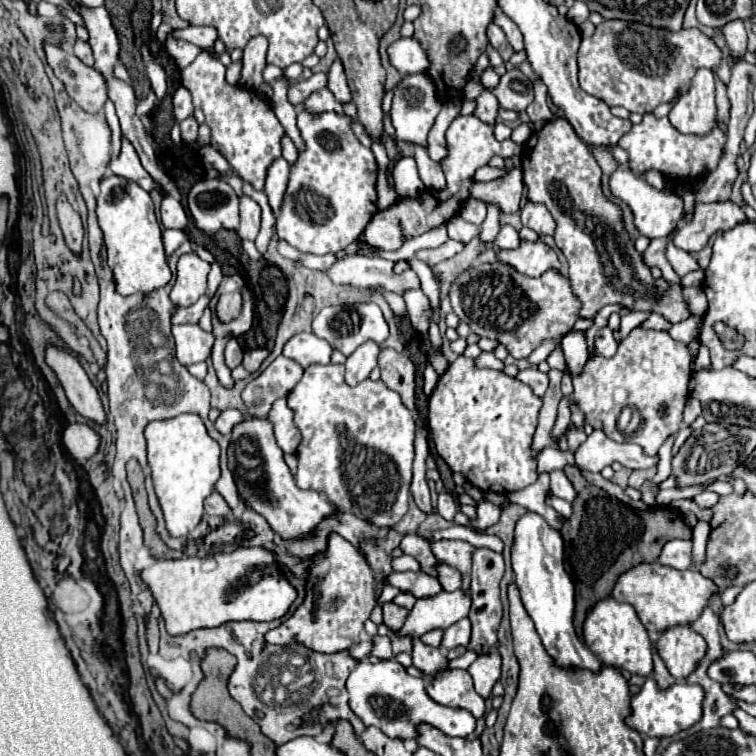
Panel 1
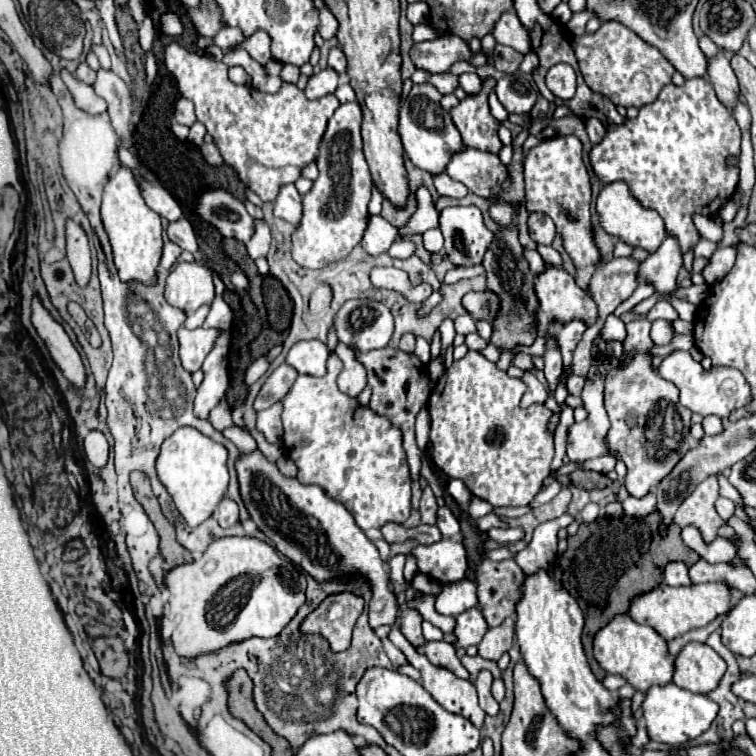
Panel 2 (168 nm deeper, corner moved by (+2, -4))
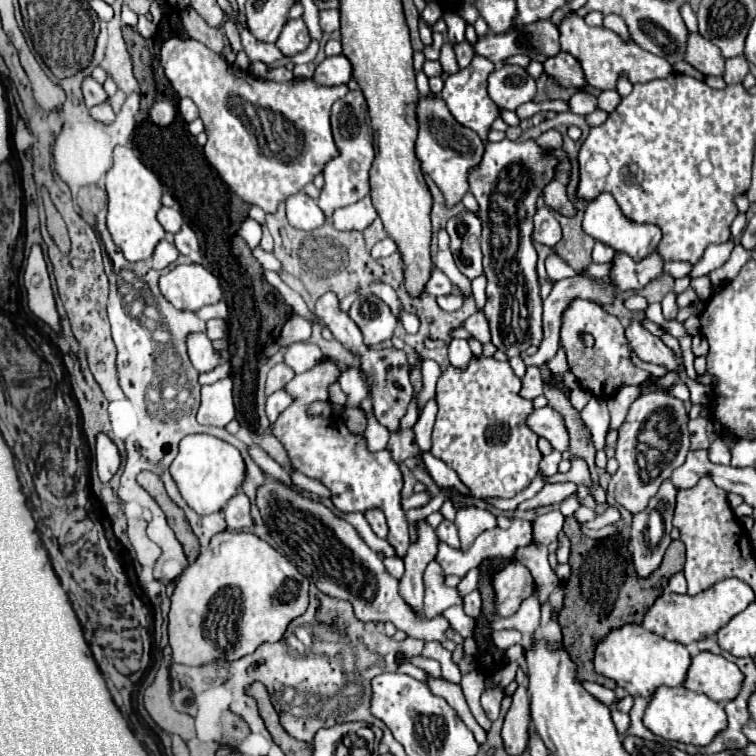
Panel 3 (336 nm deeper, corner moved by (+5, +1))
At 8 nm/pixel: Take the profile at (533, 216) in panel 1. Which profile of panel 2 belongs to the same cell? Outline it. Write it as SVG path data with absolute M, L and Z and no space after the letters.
M532 213L528 219L528 229L530 229L530 237L542 245L552 245L556 237L554 221L546 213Z

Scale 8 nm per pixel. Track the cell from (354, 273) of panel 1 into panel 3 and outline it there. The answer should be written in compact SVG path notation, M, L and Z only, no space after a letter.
M435 270L429 278L429 282L425 284L425 292L431 296L443 296L443 294L451 292L451 286L453 286L451 280L441 270Z

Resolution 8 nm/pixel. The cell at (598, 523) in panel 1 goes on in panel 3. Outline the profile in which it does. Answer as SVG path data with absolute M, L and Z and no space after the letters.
M573 518L565 520L563 532L571 540L571 576L567 582L561 582L565 588L563 608L557 612L557 624L563 632L565 648L569 648L569 654L573 656L575 664L579 666L579 676L583 680L593 680L593 650L599 638L603 638L613 626L621 626L627 622L641 624L641 616L645 614L645 608L661 596L669 576L673 572L681 572L685 564L685 544L681 540L673 540L663 556L661 566L647 578L641 578L635 568L633 560L627 560L627 554L623 552L623 538L619 534L605 538L605 540L591 540L587 538L579 522Z

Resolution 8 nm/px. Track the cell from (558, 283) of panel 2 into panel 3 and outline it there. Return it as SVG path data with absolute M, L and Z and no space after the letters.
M573 298L561 318L561 344L567 350L569 370L577 376L579 384L597 398L611 398L619 384L639 384L649 378L641 368L635 368L629 360L629 342L619 318L607 314L603 306Z

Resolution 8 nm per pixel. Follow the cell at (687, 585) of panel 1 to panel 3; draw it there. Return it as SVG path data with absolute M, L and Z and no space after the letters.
M725 578L711 588L703 590L701 594L689 596L689 594L675 594L665 590L653 606L647 608L643 618L643 628L679 644L689 644L693 640L701 640L709 634L715 634L721 626L725 626L737 612L745 610L755 600L755 592L737 578Z

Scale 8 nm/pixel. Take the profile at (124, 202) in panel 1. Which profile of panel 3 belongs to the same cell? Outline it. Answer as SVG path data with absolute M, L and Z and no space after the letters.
M117 146L113 154L113 166L107 172L105 186L109 196L107 228L113 242L121 248L123 256L129 262L149 260L155 252L155 246L165 236L165 230L157 220L157 210L161 206L159 178L139 160L139 156L131 148Z

